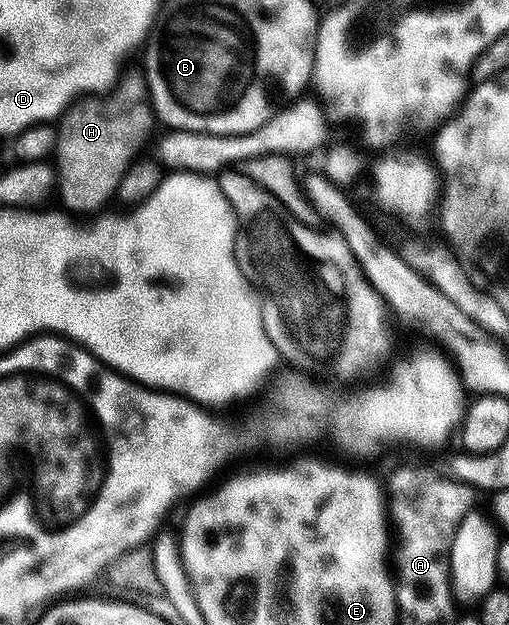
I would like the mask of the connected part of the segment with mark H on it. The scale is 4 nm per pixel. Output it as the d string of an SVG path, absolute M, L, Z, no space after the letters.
M141 72L128 73L109 93L86 95L75 100L60 118L56 193L62 196L63 203L67 205L63 206L73 214L93 214L103 208L101 205L110 196L113 198L117 194L120 179L124 179L128 167L141 154L138 152L149 139L150 128L156 125L154 106L147 100L145 76Z

